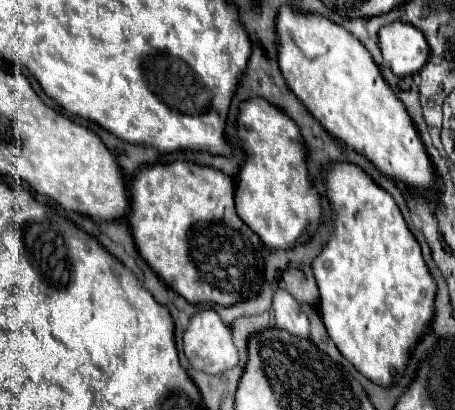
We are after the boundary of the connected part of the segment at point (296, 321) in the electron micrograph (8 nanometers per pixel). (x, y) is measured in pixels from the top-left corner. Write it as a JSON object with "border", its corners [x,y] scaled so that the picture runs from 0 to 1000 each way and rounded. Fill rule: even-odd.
{"border":[[[626,707],[604,712],[596,751],[600,751],[600,771],[604,771],[609,800],[631,805],[644,820],[679,824],[675,771],[670,771],[662,746],[653,741],[653,732],[644,732],[644,722],[635,712],[626,712]]]}

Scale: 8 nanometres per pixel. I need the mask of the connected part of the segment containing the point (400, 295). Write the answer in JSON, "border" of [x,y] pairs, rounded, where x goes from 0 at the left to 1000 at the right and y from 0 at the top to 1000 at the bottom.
{"border":[[[723,395],[705,434],[732,507],[736,551],[727,580],[684,644],[701,698],[701,761],[710,790],[745,859],[785,907],[833,941],[859,941],[864,917],[890,898],[899,854],[916,839],[952,776],[956,688],[930,639],[925,600],[899,566],[864,478],[833,459],[798,410],[767,395]]]}

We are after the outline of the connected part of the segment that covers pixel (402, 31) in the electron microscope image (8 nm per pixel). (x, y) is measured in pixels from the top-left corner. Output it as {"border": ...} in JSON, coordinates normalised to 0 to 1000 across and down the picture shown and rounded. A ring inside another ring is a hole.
{"border":[[[859,54],[833,73],[833,117],[842,151],[868,185],[916,180],[943,141],[934,88],[903,59]]]}

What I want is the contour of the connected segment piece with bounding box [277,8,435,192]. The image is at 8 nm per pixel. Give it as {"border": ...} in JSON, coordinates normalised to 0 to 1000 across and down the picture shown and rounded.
{"border":[[[618,20],[609,44],[609,107],[613,166],[631,210],[657,234],[670,263],[705,298],[705,307],[719,312],[723,327],[771,356],[780,371],[807,380],[851,434],[873,434],[921,468],[952,454],[952,405],[916,327],[916,312],[890,273],[890,259],[873,244],[873,234],[842,195],[807,117],[780,88],[771,88],[754,63],[741,63],[701,34],[670,39],[670,29],[644,29],[644,20]]]}

